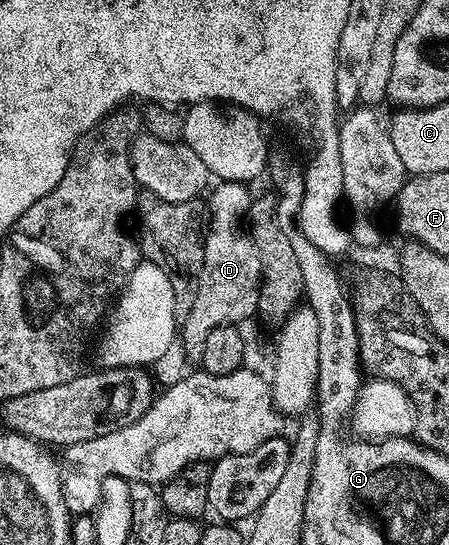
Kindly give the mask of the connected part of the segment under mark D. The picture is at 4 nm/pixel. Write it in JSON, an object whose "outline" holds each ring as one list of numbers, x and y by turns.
{"outline":[[227,180,216,186,217,189,208,193,209,212,213,217,207,220,205,253,201,275,197,277,195,302,179,324,179,344,185,347,193,362,203,358,203,342,207,342,211,330,228,324,240,325,248,316,256,317,261,297,261,259,247,227,251,203,251,195,245,189,248,187,240,180]]}

